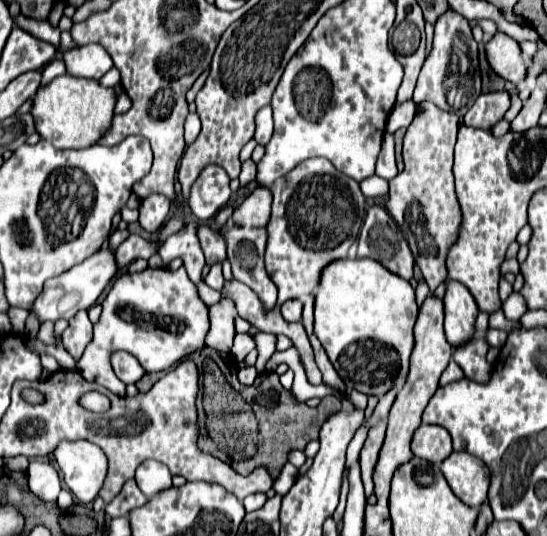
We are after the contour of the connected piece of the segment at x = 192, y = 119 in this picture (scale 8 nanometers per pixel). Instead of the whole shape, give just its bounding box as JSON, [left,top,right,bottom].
[185,113,201,145]

